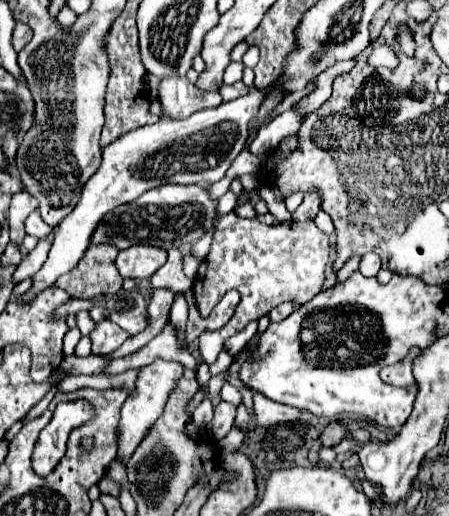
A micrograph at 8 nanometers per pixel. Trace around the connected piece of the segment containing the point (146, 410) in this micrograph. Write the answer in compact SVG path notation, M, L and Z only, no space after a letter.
M158 359L156 363L146 365L144 369L140 369L140 377L136 381L136 391L122 405L122 417L120 417L118 431L116 431L116 435L118 435L116 461L120 461L122 465L128 463L128 459L134 453L136 445L140 445L140 437L144 437L144 433L148 433L148 429L154 425L154 421L164 411L168 391L172 391L172 385L176 385L180 375L182 375L182 365L180 363L172 363L172 361L164 361L164 359Z

